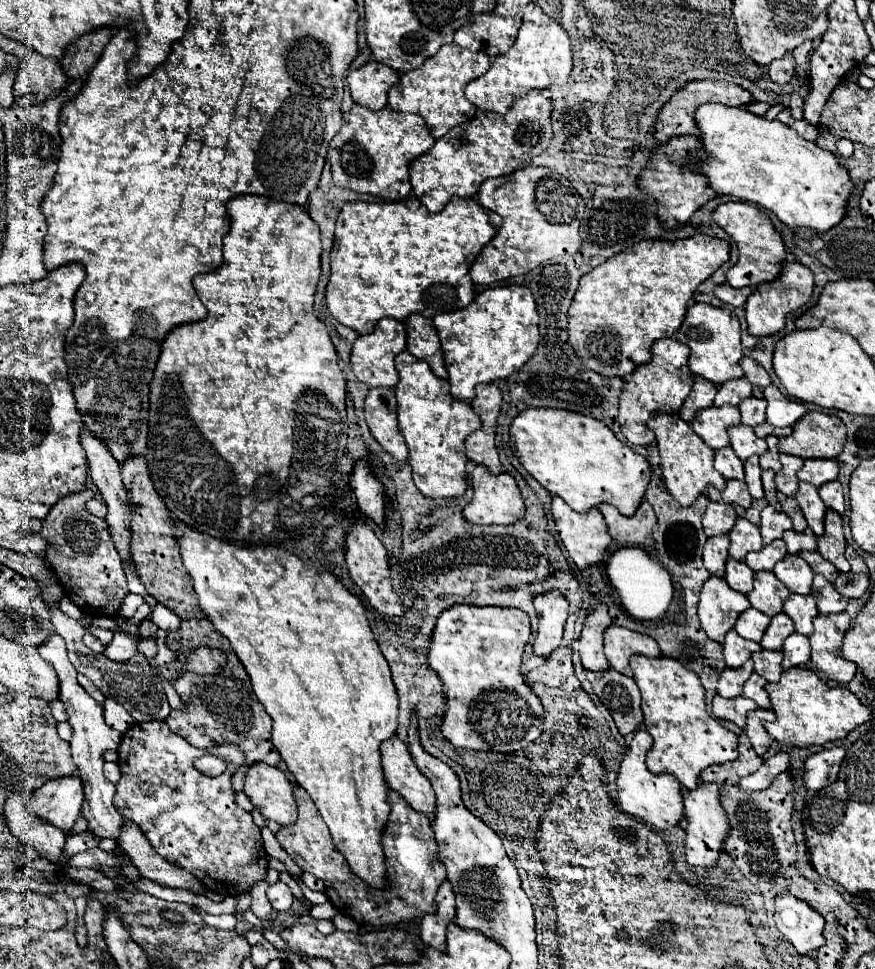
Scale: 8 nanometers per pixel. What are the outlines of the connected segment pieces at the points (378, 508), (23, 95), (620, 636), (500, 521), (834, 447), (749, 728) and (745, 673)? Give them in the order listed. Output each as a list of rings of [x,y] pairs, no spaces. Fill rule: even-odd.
[[[363,463],[355,465],[349,485],[353,491],[353,501],[357,503],[361,513],[371,517],[375,523],[383,521],[383,485],[371,475],[371,471]]]
[[[31,51],[21,61],[15,77],[15,105],[33,107],[35,103],[41,103],[43,99],[63,91],[67,81],[69,77],[57,59],[43,57],[41,53]]]
[[[615,623],[609,625],[605,629],[605,655],[609,659],[609,665],[627,677],[633,677],[633,671],[629,667],[629,657],[633,653],[647,655],[647,657],[661,655],[659,645],[653,637],[639,631],[625,629]]]
[[[477,465],[471,477],[473,483],[473,499],[471,503],[463,509],[463,519],[475,525],[509,525],[519,521],[525,515],[525,505],[523,505],[523,497],[521,491],[515,483],[515,479],[507,473],[499,473],[499,475],[491,475],[487,471],[487,467]]]
[[[809,411],[803,419],[799,419],[799,423],[795,423],[789,437],[779,439],[779,451],[803,459],[831,459],[843,451],[845,435],[845,425],[837,415]]]
[[[755,709],[747,715],[747,725],[745,725],[745,733],[753,745],[753,749],[757,751],[757,755],[765,755],[767,749],[771,747],[773,739],[767,735],[763,721],[765,719],[773,719],[773,711],[771,709]]]
[[[747,661],[743,667],[739,669],[723,669],[723,673],[719,675],[717,681],[717,693],[721,697],[739,697],[743,691],[743,683],[751,677],[753,673],[753,663]]]

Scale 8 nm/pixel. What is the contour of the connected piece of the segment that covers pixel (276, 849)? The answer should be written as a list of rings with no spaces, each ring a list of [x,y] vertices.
[[[263,827],[263,829],[261,829],[261,835],[263,835],[263,841],[265,841],[265,851],[267,851],[267,855],[277,857],[277,859],[281,859],[283,863],[293,865],[293,861],[289,859],[289,855],[287,855],[287,853],[281,849],[281,845],[277,843],[277,839],[275,839],[273,831],[269,831],[267,827]]]

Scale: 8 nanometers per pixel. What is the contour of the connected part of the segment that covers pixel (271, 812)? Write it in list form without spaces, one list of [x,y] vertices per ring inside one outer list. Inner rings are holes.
[[[253,763],[247,767],[243,793],[255,805],[255,809],[279,825],[295,821],[295,797],[287,775],[279,767],[265,763]]]

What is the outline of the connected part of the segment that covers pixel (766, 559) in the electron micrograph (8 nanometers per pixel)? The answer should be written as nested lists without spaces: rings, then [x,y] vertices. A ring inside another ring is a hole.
[[[775,539],[769,545],[763,545],[761,551],[757,553],[749,553],[745,557],[745,563],[753,569],[753,571],[761,571],[761,569],[773,569],[777,561],[781,561],[787,555],[787,547],[783,539]]]

